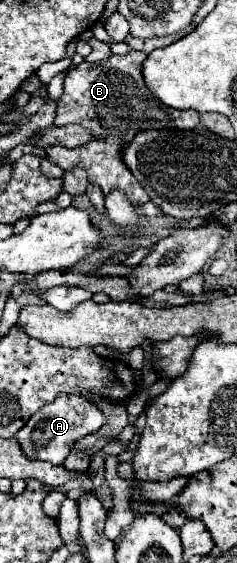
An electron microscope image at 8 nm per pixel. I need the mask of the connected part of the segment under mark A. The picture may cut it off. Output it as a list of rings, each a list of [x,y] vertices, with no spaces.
[[[64,394],[56,396],[52,404],[42,406],[16,434],[16,438],[30,460],[46,460],[52,464],[62,464],[80,438],[98,432],[104,424],[106,416],[92,402],[88,402],[78,394]]]

